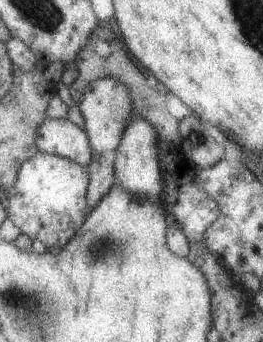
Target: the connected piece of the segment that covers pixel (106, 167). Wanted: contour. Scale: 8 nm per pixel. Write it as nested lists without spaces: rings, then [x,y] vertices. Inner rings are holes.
[[[92,151],[91,160],[85,168],[88,178],[86,200],[89,213],[101,200],[101,196],[107,194],[107,190],[115,183],[111,154]]]

